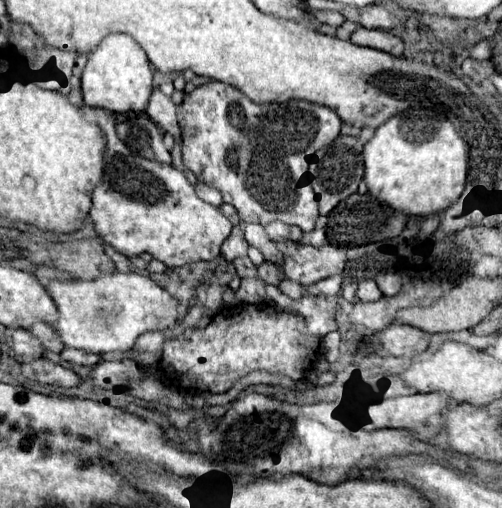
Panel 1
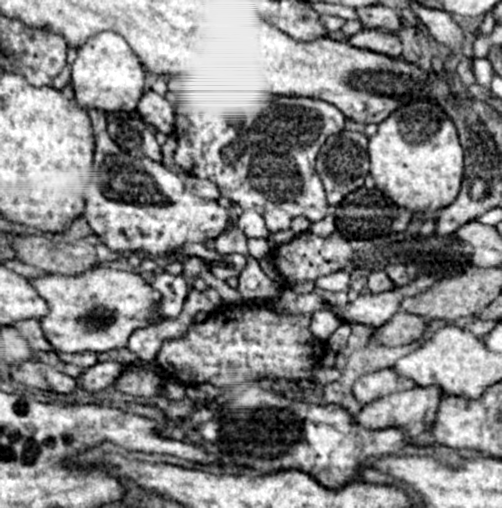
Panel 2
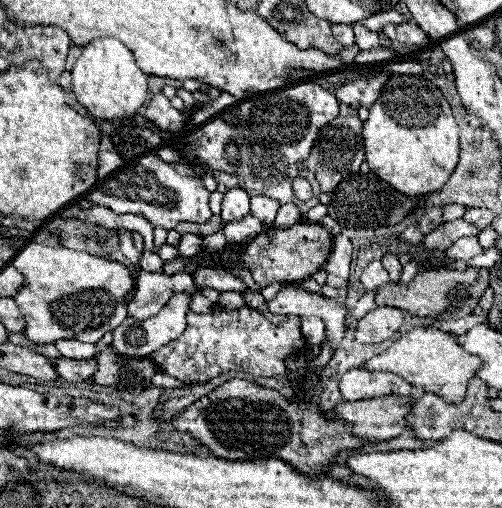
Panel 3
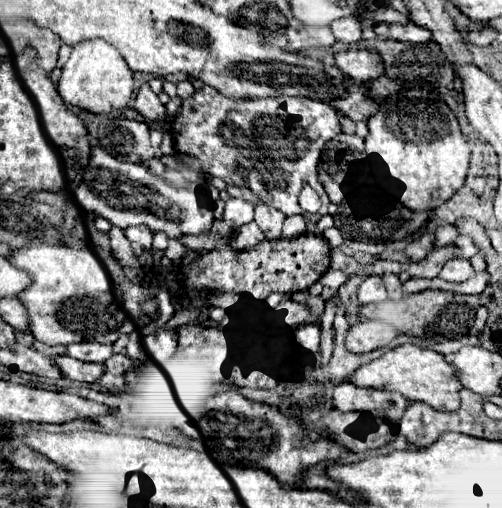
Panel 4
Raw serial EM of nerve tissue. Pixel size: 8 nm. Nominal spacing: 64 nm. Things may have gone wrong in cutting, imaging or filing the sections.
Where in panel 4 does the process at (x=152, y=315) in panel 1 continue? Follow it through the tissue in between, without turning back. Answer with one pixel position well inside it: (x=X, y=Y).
(x=77, y=296)

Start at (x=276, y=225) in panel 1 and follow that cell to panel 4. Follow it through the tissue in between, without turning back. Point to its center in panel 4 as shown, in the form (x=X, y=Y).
(x=271, y=220)

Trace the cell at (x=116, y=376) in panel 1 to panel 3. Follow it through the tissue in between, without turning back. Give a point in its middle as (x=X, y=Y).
(x=72, y=371)

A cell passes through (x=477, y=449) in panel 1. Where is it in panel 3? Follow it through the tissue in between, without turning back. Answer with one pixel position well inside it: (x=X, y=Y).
(x=432, y=418)

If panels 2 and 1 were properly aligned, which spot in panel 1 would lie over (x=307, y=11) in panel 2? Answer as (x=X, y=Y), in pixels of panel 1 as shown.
(x=307, y=7)

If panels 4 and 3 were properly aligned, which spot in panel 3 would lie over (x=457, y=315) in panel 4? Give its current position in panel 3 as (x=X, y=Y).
(x=461, y=295)

